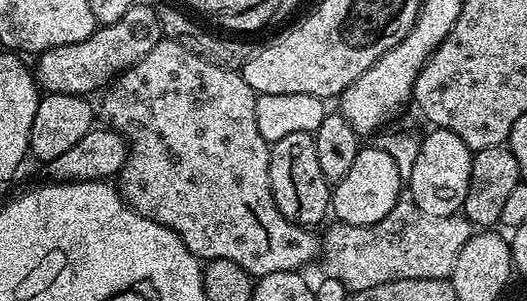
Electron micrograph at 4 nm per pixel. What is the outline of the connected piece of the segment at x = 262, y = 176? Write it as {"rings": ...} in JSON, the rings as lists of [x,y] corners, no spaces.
{"rings":[[[164,40],[157,44],[157,48],[153,48],[153,52],[149,52],[137,64],[133,64],[128,70],[124,70],[122,74],[118,75],[115,81],[106,87],[103,96],[103,103],[98,103],[97,106],[97,114],[102,125],[123,135],[129,147],[127,159],[117,175],[119,195],[127,201],[128,206],[132,206],[141,216],[162,226],[168,226],[173,232],[177,232],[177,236],[181,236],[185,248],[189,248],[189,252],[193,252],[196,258],[200,260],[213,258],[233,260],[237,264],[241,264],[241,268],[245,268],[245,272],[249,272],[252,276],[262,276],[273,272],[289,272],[290,270],[299,272],[304,269],[302,266],[306,262],[311,262],[314,258],[316,261],[320,257],[321,242],[315,234],[316,231],[311,228],[294,226],[285,216],[281,216],[281,212],[273,200],[271,181],[269,180],[271,146],[263,139],[261,132],[257,132],[257,112],[255,111],[257,95],[253,88],[249,88],[249,84],[245,84],[240,71],[226,70],[217,64],[209,64],[205,60],[201,60],[201,56],[189,52],[181,44]]]}

